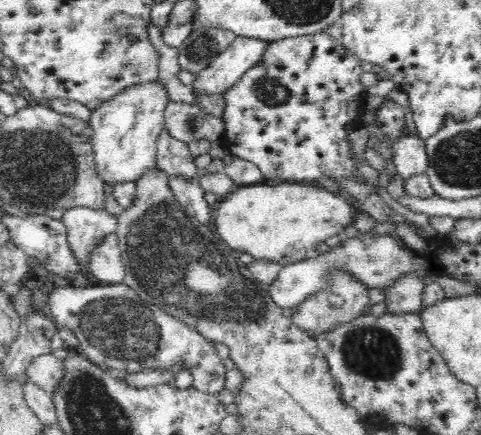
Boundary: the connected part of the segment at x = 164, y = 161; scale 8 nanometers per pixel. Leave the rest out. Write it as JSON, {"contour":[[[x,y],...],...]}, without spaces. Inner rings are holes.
{"contour":[[[165,124],[157,136],[156,148],[157,166],[162,171],[184,177],[199,175],[194,164],[195,157],[191,155],[187,143],[172,137]]]}

